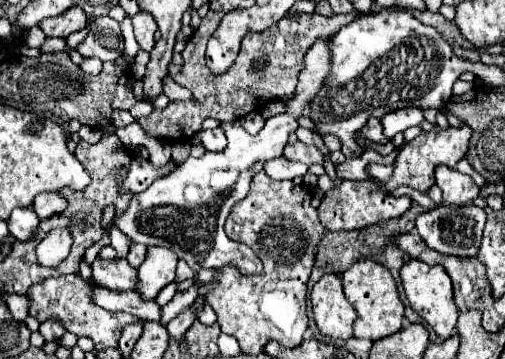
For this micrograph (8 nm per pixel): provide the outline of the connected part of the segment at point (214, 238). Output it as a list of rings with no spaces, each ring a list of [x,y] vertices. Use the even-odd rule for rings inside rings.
[[[331,36],[327,40],[319,38],[305,54],[303,72],[297,78],[297,88],[291,94],[291,100],[285,102],[285,112],[269,118],[263,130],[255,136],[249,136],[237,120],[221,122],[229,140],[227,148],[221,152],[207,152],[201,158],[187,158],[183,164],[175,166],[173,172],[157,178],[145,192],[133,196],[129,208],[117,218],[117,228],[133,242],[173,250],[193,268],[195,280],[203,268],[221,268],[227,264],[237,266],[241,274],[261,274],[263,264],[255,252],[247,250],[245,244],[229,240],[223,224],[233,204],[247,196],[251,178],[263,170],[263,164],[271,158],[283,156],[281,148],[285,148],[289,134],[299,128],[297,118],[309,108],[309,100],[317,94],[317,88],[321,88],[321,80],[329,76],[329,40]]]

